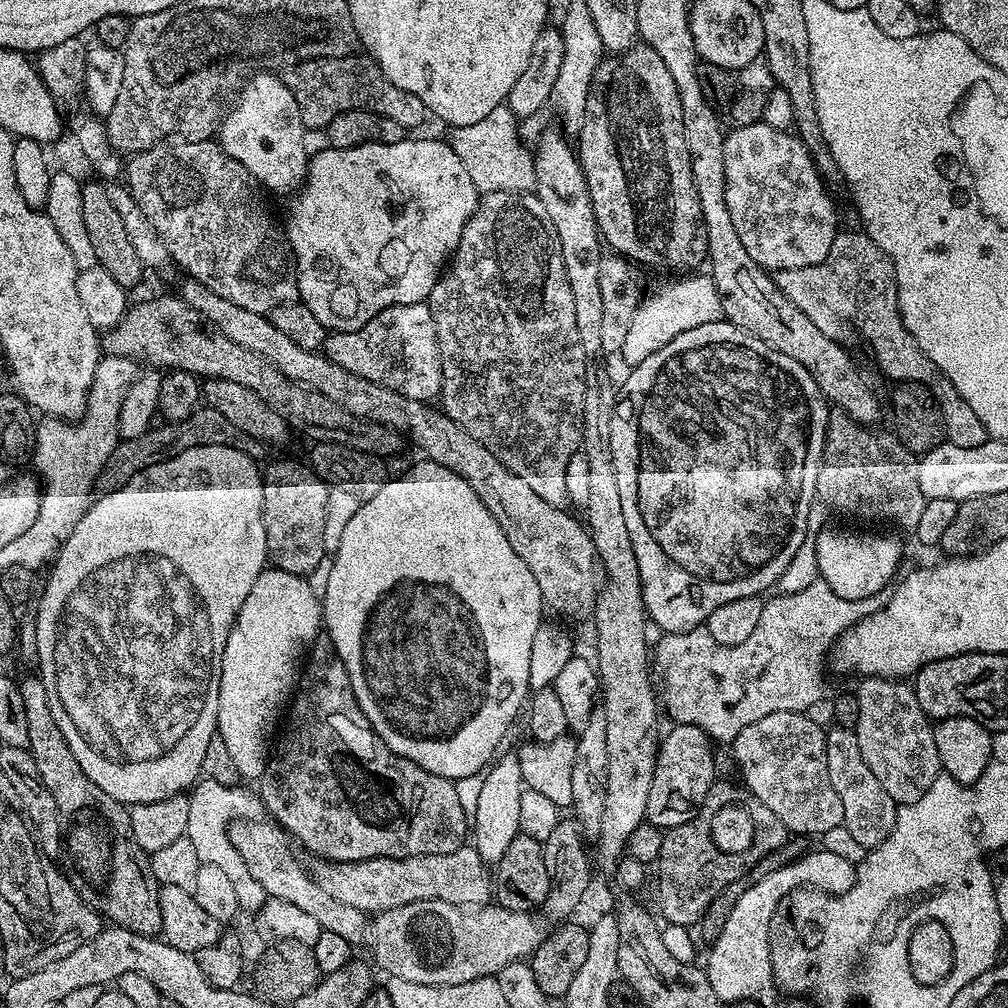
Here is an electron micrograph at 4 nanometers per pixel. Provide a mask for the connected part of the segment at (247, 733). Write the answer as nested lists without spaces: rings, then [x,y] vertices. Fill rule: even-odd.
[[[265,567],[258,582],[250,586],[250,594],[246,594],[246,602],[242,602],[242,610],[238,610],[234,626],[228,632],[226,650],[222,650],[222,674],[218,686],[216,730],[226,742],[238,774],[245,781],[256,782],[263,776],[274,748],[276,723],[280,715],[282,720],[297,691],[302,661],[321,632],[322,600],[314,594],[314,590],[310,590],[307,579],[281,568]]]

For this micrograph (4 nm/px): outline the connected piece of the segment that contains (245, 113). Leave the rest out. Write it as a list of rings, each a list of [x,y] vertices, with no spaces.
[[[267,70],[257,71],[257,76],[239,89],[240,97],[236,100],[236,108],[229,107],[225,111],[218,129],[220,149],[230,158],[242,162],[246,170],[255,178],[257,184],[272,192],[295,193],[303,185],[308,174],[309,157],[302,143],[302,134],[306,131],[302,122],[302,114],[298,110],[298,102],[294,94],[277,76]]]

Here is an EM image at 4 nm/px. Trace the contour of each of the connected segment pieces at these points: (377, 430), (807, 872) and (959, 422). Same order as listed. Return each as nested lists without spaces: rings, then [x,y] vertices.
[[[179,295],[156,296],[141,304],[133,303],[124,317],[103,337],[102,348],[113,356],[125,356],[137,362],[145,360],[148,363],[145,365],[156,370],[179,370],[190,372],[197,378],[238,382],[238,386],[254,390],[254,394],[258,394],[270,410],[278,410],[289,429],[305,432],[309,441],[341,444],[381,458],[389,458],[400,448],[401,433],[390,426],[358,418],[350,414],[350,410],[342,410],[338,402],[330,402],[326,394],[318,394],[318,390],[286,378],[286,374],[266,362],[262,354],[253,354],[246,350],[246,346],[238,346],[238,342],[230,342],[230,338],[206,326],[205,321]]]
[[[809,850],[792,864],[782,866],[762,882],[754,882],[738,902],[734,902],[734,910],[730,910],[730,918],[726,918],[726,926],[722,926],[722,934],[711,941],[708,952],[708,981],[714,986],[714,994],[723,1000],[725,1005],[733,1006],[740,1000],[755,1000],[767,1006],[774,993],[772,978],[772,915],[782,902],[796,888],[805,886],[834,896],[841,896],[850,886],[856,884],[856,864],[848,861],[840,852],[815,852]]]
[[[837,231],[832,243],[832,255],[821,264],[802,266],[794,270],[782,270],[774,276],[778,290],[822,330],[822,334],[832,336],[843,324],[849,324],[860,331],[862,339],[868,343],[876,364],[892,379],[892,382],[924,384],[932,392],[936,404],[942,410],[944,435],[954,446],[976,447],[990,439],[986,426],[978,419],[978,414],[970,410],[962,394],[954,390],[950,378],[922,354],[922,346],[914,342],[914,334],[906,330],[898,306],[898,286],[894,262],[864,231]]]

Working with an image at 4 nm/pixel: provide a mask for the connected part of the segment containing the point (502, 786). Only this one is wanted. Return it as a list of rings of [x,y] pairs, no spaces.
[[[516,754],[503,756],[501,755],[483,773],[482,779],[479,781],[479,783],[481,782],[480,789],[476,792],[476,816],[474,812],[470,820],[474,847],[478,850],[480,857],[484,859],[485,864],[489,866],[499,864],[502,854],[506,854],[510,842],[514,842],[514,838],[521,835],[522,832],[519,824],[520,801],[526,788],[522,783],[524,775],[520,769],[520,758]]]

